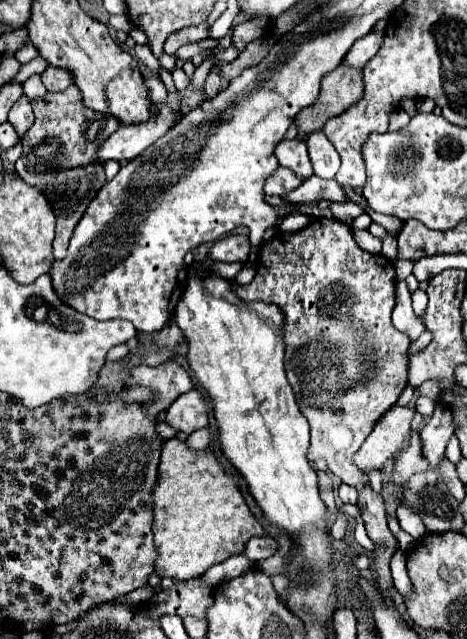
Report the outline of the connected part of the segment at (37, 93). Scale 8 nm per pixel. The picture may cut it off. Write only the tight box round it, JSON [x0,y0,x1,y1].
[22,74,46,100]

